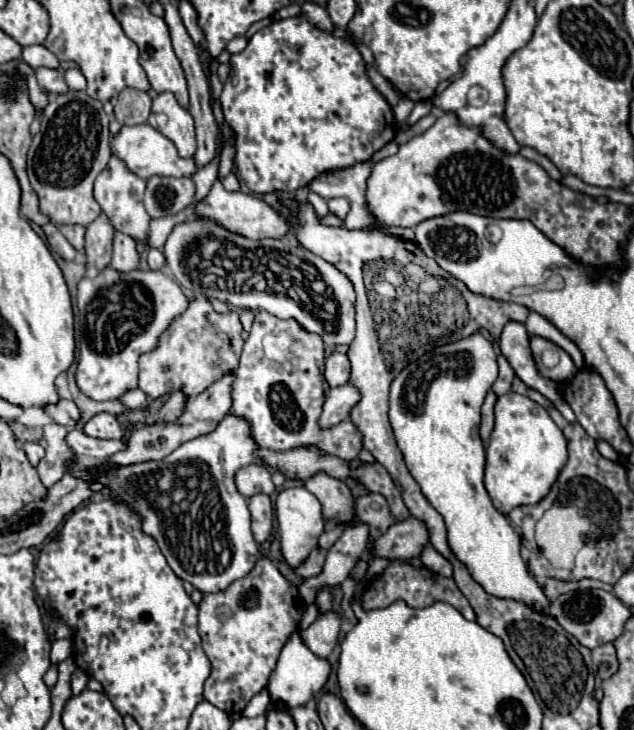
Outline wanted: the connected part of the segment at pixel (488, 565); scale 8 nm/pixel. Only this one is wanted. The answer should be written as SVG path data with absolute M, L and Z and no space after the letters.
M472 333L460 341L436 347L424 353L418 361L404 367L390 387L390 423L394 429L396 443L406 459L408 471L420 485L430 505L444 517L448 527L448 545L456 557L468 567L472 579L488 593L498 599L514 599L536 611L548 613L550 599L544 593L544 585L538 583L528 563L522 559L522 535L512 527L510 519L500 513L490 495L484 489L484 463L486 453L480 439L480 407L492 383L498 377L498 355L488 339L480 333Z

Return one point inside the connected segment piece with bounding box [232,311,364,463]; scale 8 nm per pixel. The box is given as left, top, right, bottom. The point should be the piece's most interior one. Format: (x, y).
(279, 389)

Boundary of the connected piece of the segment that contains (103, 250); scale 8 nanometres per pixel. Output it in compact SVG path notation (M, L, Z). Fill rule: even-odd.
M100 213L86 227L86 263L96 267L108 267L112 261L112 241L114 241L114 225L110 223L108 215Z

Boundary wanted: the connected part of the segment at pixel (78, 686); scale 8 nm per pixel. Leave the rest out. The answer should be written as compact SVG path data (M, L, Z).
M76 669L76 671L72 673L72 681L70 681L72 693L74 693L74 695L80 695L80 693L86 689L86 683L88 683L88 675L86 675L82 669Z

